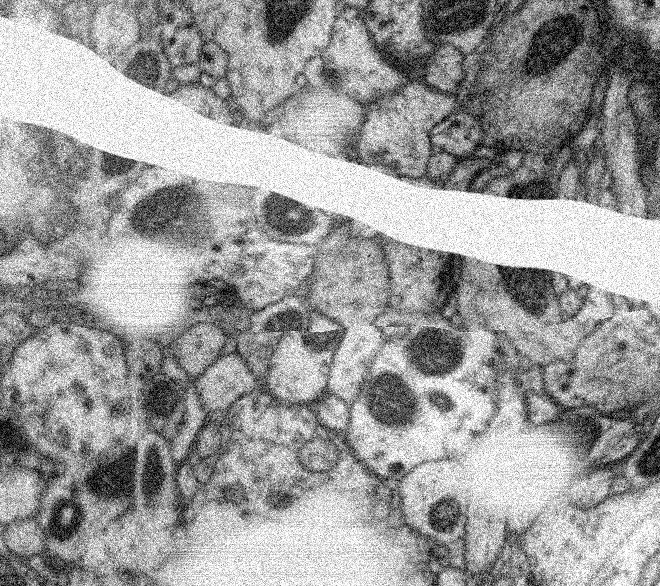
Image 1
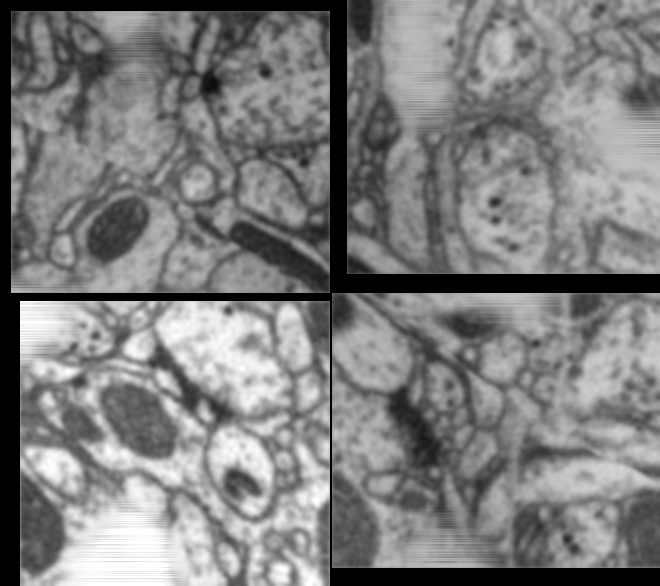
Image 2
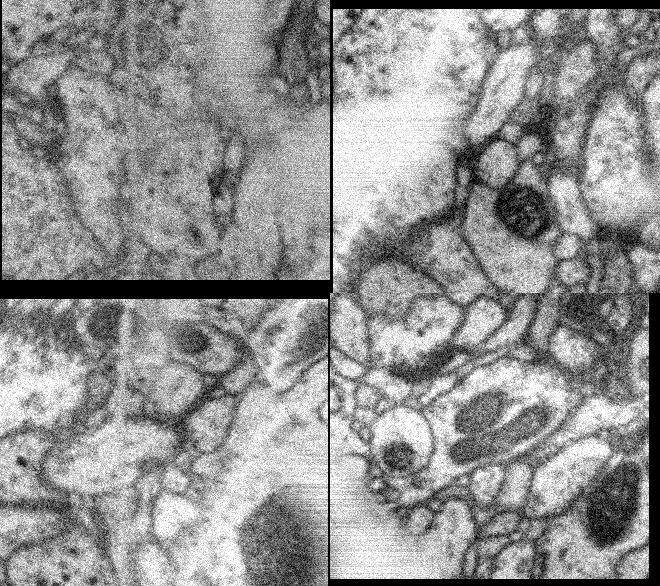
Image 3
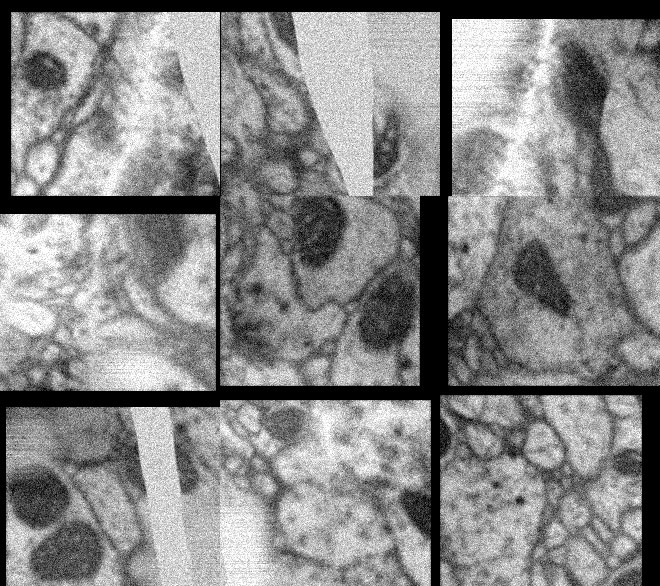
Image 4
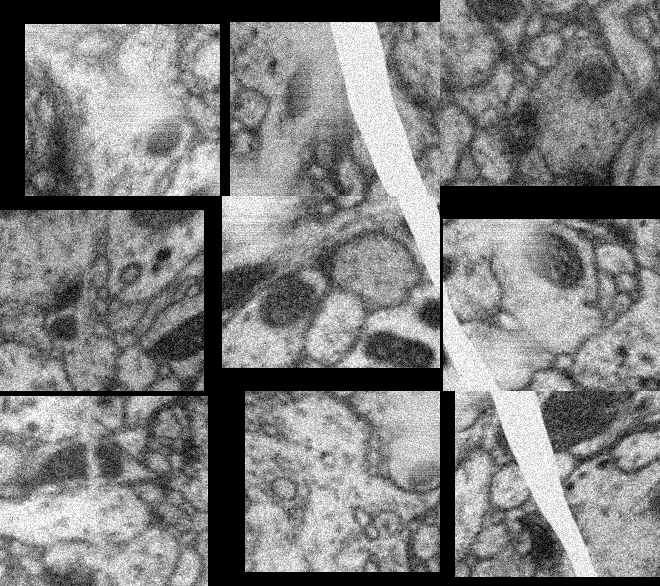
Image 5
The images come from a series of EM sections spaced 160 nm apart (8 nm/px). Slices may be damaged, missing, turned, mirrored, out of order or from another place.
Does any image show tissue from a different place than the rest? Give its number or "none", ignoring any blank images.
none

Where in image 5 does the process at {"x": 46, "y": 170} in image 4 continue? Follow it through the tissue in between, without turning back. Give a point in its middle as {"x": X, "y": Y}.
{"x": 427, "y": 541}

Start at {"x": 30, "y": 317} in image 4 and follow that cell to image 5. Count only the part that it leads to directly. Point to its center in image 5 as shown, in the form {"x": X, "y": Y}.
{"x": 138, "y": 370}

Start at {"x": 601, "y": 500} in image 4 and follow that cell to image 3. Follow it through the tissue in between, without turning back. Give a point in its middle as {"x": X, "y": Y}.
{"x": 402, "y": 440}

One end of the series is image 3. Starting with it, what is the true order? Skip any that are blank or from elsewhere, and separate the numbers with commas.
3, 2, 5, 1, 4

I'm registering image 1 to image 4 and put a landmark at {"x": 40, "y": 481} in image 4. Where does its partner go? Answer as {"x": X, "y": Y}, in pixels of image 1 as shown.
{"x": 421, "y": 340}

